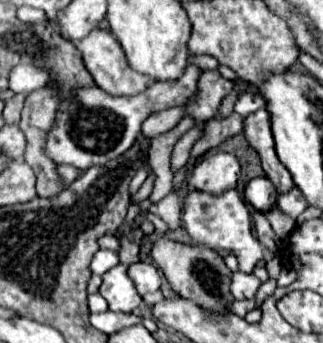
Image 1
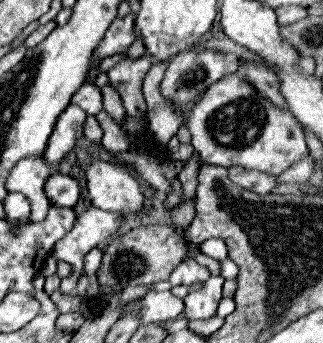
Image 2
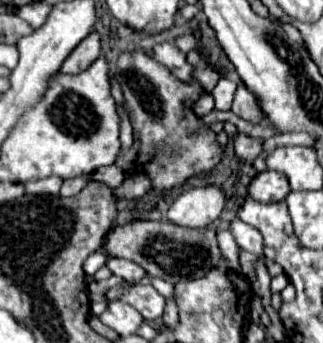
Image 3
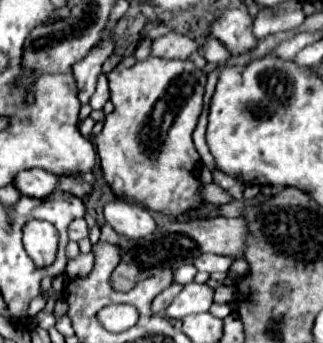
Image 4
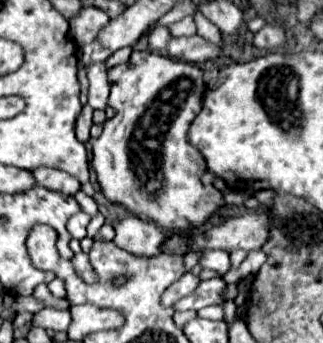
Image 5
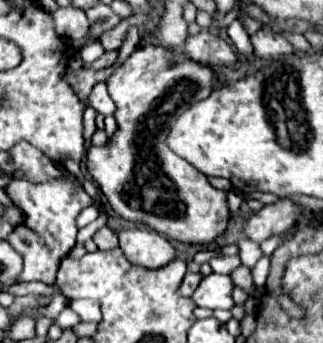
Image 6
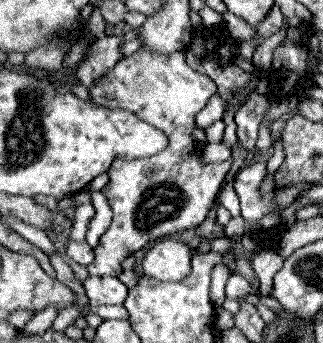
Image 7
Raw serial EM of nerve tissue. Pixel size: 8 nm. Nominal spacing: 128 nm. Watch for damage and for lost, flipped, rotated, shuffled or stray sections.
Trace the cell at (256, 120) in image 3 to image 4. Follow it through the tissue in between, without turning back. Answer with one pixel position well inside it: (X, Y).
(86, 72)

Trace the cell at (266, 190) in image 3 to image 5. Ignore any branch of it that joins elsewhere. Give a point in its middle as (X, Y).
(7, 180)

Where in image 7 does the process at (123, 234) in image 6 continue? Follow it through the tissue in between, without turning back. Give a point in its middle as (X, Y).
(168, 260)

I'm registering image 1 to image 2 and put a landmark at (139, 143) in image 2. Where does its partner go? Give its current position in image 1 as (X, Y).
(183, 143)

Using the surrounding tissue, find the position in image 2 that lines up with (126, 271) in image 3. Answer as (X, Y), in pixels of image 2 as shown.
(196, 271)

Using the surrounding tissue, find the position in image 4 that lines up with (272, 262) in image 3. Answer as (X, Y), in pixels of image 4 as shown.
(50, 262)

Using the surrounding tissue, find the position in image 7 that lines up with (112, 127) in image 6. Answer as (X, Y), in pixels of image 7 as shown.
(210, 127)

